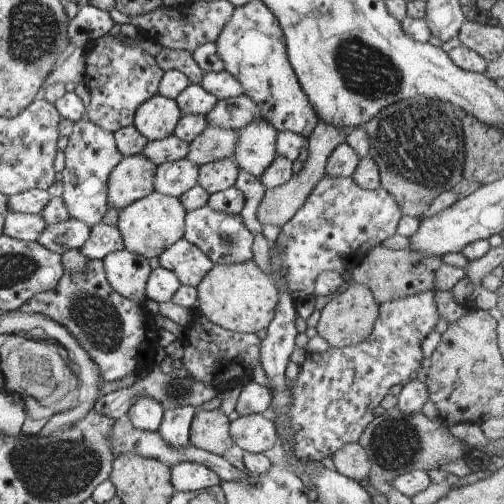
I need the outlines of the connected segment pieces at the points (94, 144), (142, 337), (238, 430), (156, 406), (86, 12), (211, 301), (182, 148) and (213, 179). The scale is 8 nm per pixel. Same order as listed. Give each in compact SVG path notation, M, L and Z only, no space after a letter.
M84 119L75 122L64 152L65 167L61 172L63 184L61 199L65 202L72 219L93 227L101 222L110 206L107 201L107 180L123 154L117 149L113 133Z
M89 259L83 271L63 271L54 288L39 292L27 300L18 310L40 313L55 320L58 324L64 325L99 366L102 381L120 380L130 373L152 372L153 368L157 366L155 358L160 347L159 331L152 314L142 303L128 299L112 288L105 275L103 260Z
M267 414L238 418L231 422L230 434L234 444L251 453L264 453L280 443L278 428Z
M138 395L127 409L131 423L140 430L156 432L159 430L163 414L166 410L162 404L150 395Z
M84 4L68 23L67 35L69 43L83 49L87 41L107 35L112 28L114 21L108 11Z
M252 259L214 265L196 288L197 299L200 301L197 312L229 331L258 334L260 330L266 330L274 320L279 299L278 287Z
M172 134L163 139L148 140L141 154L156 166L182 160L188 154L189 143Z
M222 159L199 167L197 184L206 192L215 193L234 186L239 167L231 159Z

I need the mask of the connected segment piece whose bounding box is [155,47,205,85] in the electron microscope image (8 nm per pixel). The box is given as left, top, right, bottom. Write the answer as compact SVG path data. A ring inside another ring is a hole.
M162 47L155 59L159 67L164 71L181 70L189 78L192 85L201 84L201 78L205 72L198 66L193 53L189 50Z

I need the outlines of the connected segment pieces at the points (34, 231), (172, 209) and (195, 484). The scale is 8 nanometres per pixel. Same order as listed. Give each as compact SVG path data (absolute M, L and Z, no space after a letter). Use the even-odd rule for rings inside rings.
M8 212L4 217L3 234L27 243L37 241L40 233L47 225L40 215L30 213Z
M154 190L144 198L120 209L116 228L120 231L126 250L150 259L153 256L160 256L165 249L185 236L186 213L187 210L179 198L163 195Z
M183 462L171 468L171 483L176 492L203 491L220 485L221 478L206 466Z

